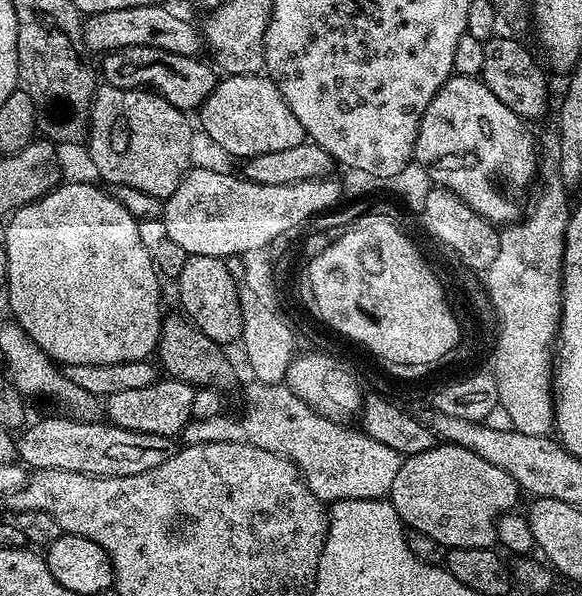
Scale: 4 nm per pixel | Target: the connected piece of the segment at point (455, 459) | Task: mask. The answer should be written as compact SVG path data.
M434 443L431 450L423 450L414 456L404 457L399 472L395 476L388 499L392 501L403 524L414 533L435 538L435 542L450 548L493 548L498 543L497 522L505 513L512 513L518 506L517 479L495 462L489 462L480 454L459 444Z

